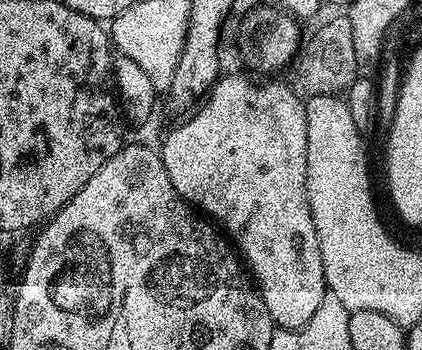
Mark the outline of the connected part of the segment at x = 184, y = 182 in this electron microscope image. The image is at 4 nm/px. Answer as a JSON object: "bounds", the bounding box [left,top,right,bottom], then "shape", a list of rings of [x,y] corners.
{"bounds":[161,75,329,328],"shape":[[[220,75],[214,86],[207,91],[207,95],[199,101],[194,111],[186,118],[183,118],[188,118],[188,120],[183,120],[176,128],[168,130],[167,137],[163,140],[163,148],[161,147],[165,170],[169,174],[169,182],[173,182],[173,190],[177,190],[177,194],[182,200],[186,200],[188,204],[194,206],[200,213],[206,214],[226,233],[230,243],[237,249],[238,255],[245,261],[246,267],[249,269],[250,275],[258,287],[259,294],[269,310],[271,321],[281,328],[300,328],[305,326],[305,322],[309,322],[309,318],[313,318],[313,314],[317,314],[317,306],[321,306],[321,302],[329,295],[325,270],[321,262],[321,246],[317,238],[317,226],[313,222],[313,214],[309,206],[309,194],[307,193],[305,100],[298,91],[296,92],[287,84],[258,84],[257,81],[250,80],[247,76]]]}

